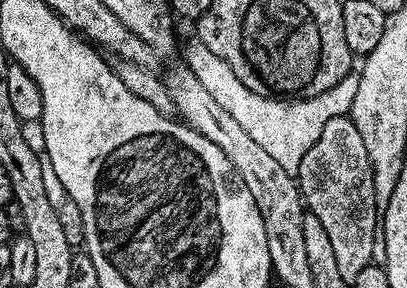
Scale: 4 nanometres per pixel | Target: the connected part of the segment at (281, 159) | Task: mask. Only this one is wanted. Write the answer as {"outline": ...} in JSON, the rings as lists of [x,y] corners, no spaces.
{"outline":[[[192,37],[192,40],[185,45],[183,62],[194,73],[194,77],[202,81],[202,86],[210,92],[210,97],[214,97],[214,101],[218,101],[218,105],[222,105],[222,109],[226,109],[226,113],[230,113],[230,117],[234,117],[234,121],[238,121],[238,125],[242,125],[242,129],[246,129],[246,133],[250,133],[250,137],[254,137],[254,141],[258,141],[258,145],[262,145],[262,149],[266,149],[266,153],[270,153],[270,157],[274,157],[274,161],[278,161],[278,165],[282,165],[282,169],[286,169],[286,173],[290,173],[293,177],[302,165],[302,157],[306,157],[306,149],[310,149],[310,145],[314,145],[314,141],[322,137],[324,126],[333,117],[348,115],[351,112],[360,80],[359,74],[355,70],[350,70],[346,73],[346,77],[342,77],[342,81],[338,81],[338,85],[334,85],[334,89],[326,89],[326,93],[318,93],[318,97],[273,99],[271,95],[259,95],[254,93],[254,89],[246,89],[246,85],[238,81],[234,69],[230,69],[230,65],[226,65],[226,61],[222,61],[222,57],[217,57],[198,37]]]}

